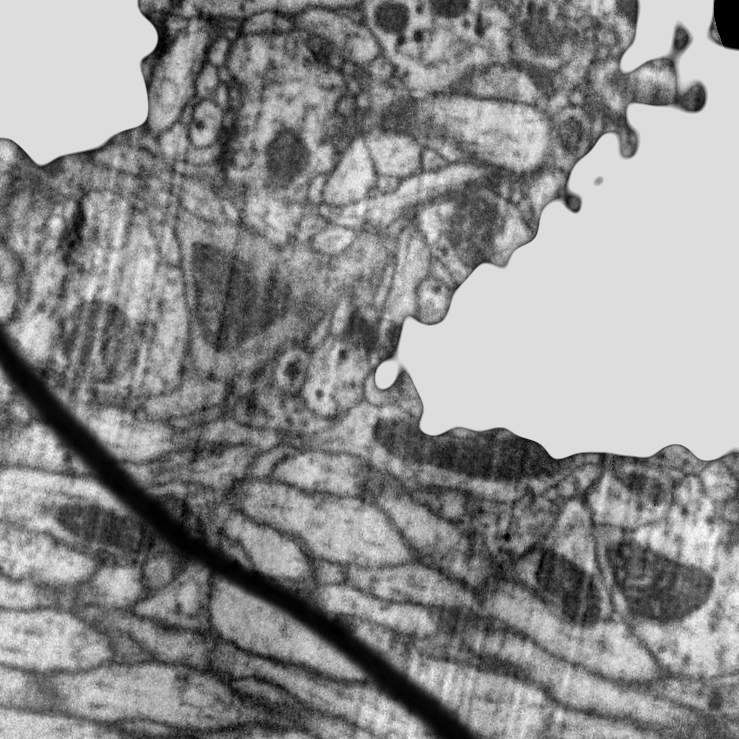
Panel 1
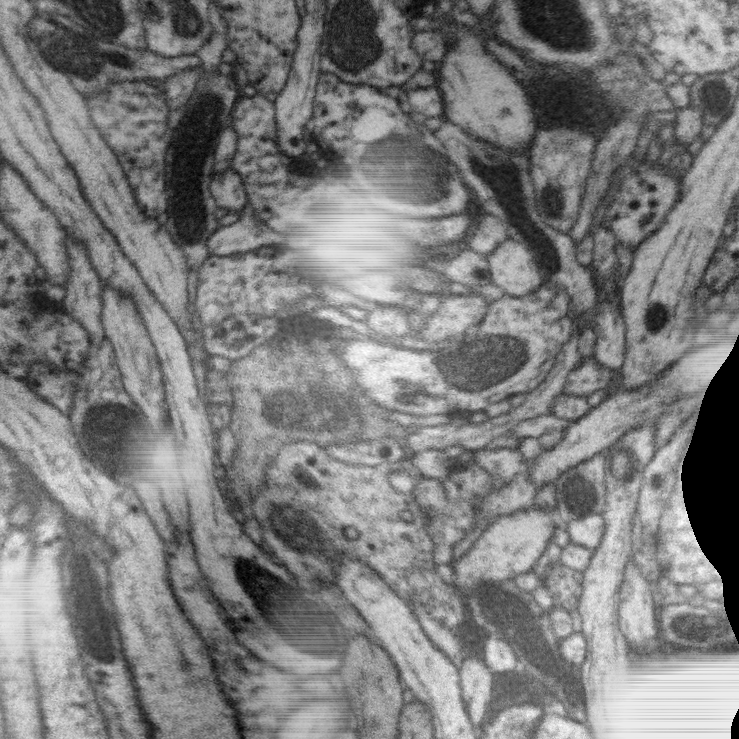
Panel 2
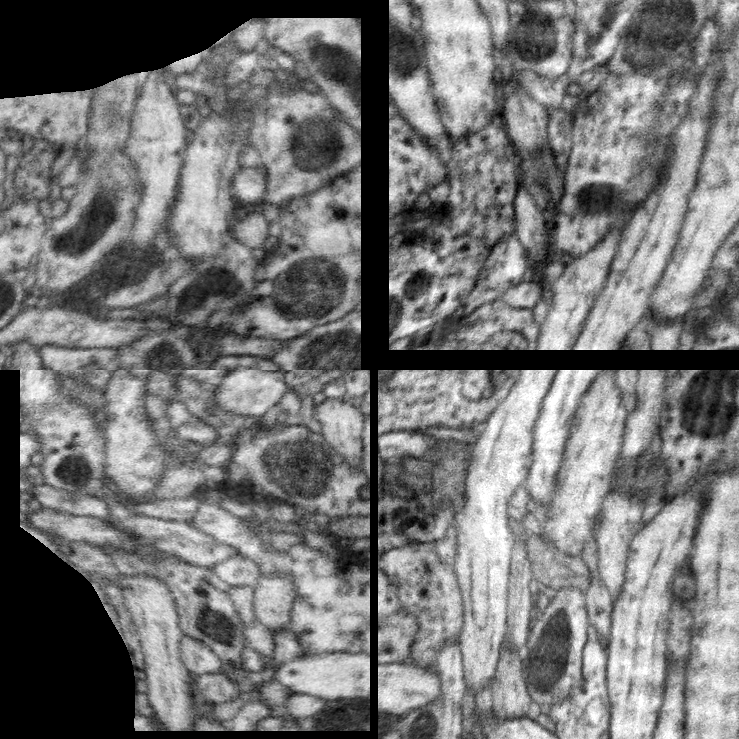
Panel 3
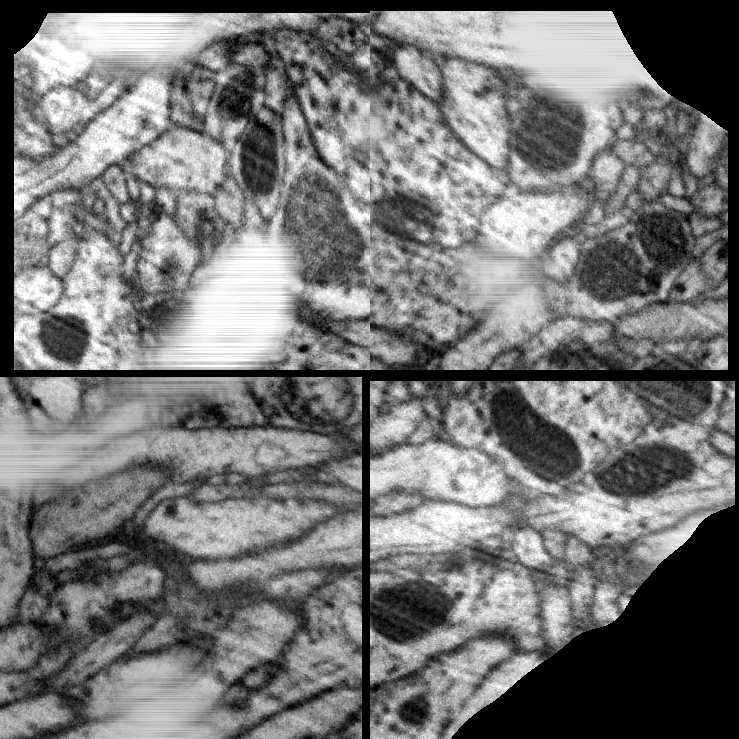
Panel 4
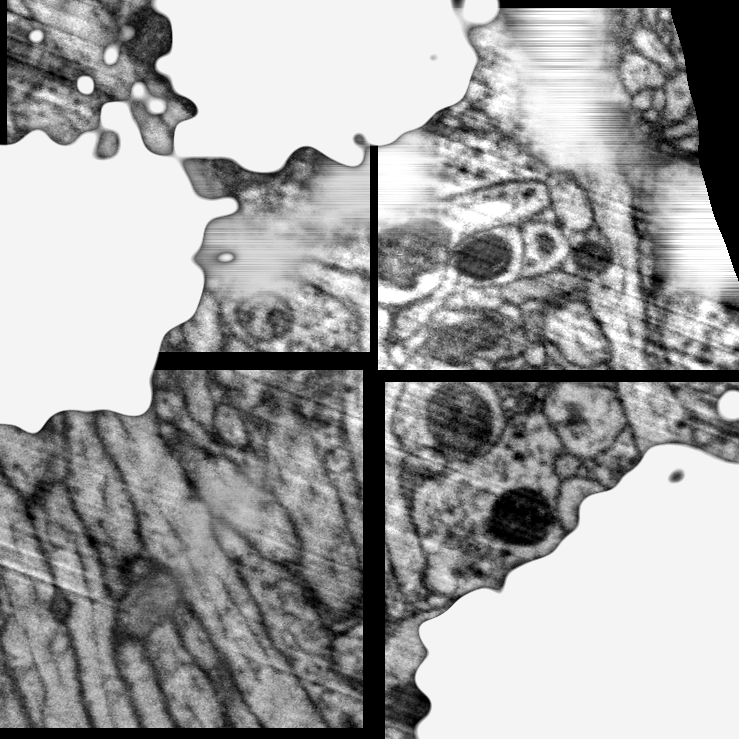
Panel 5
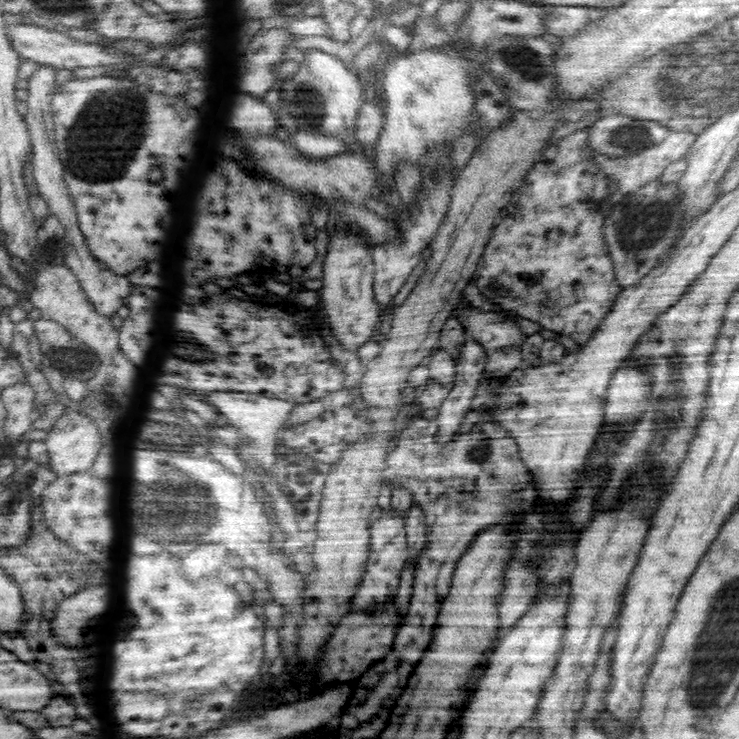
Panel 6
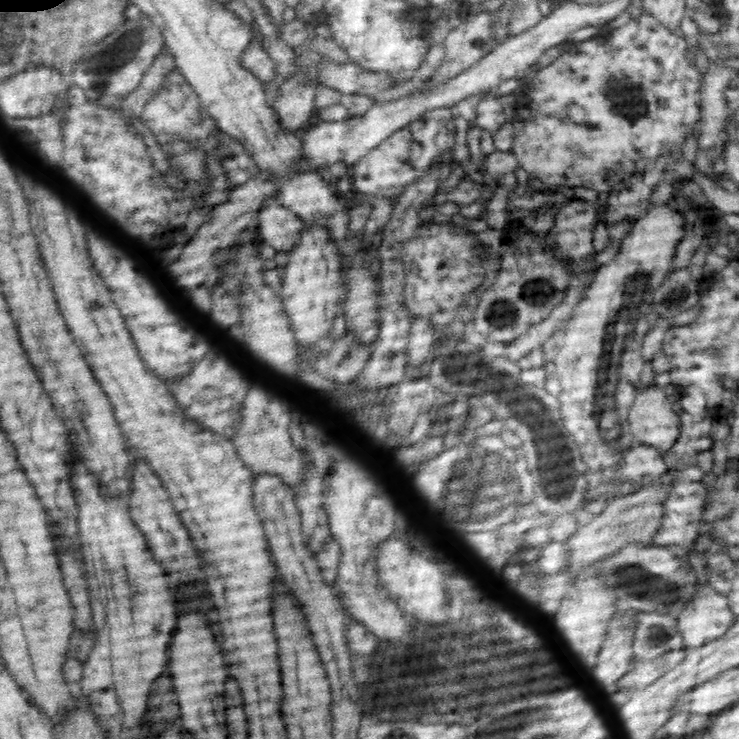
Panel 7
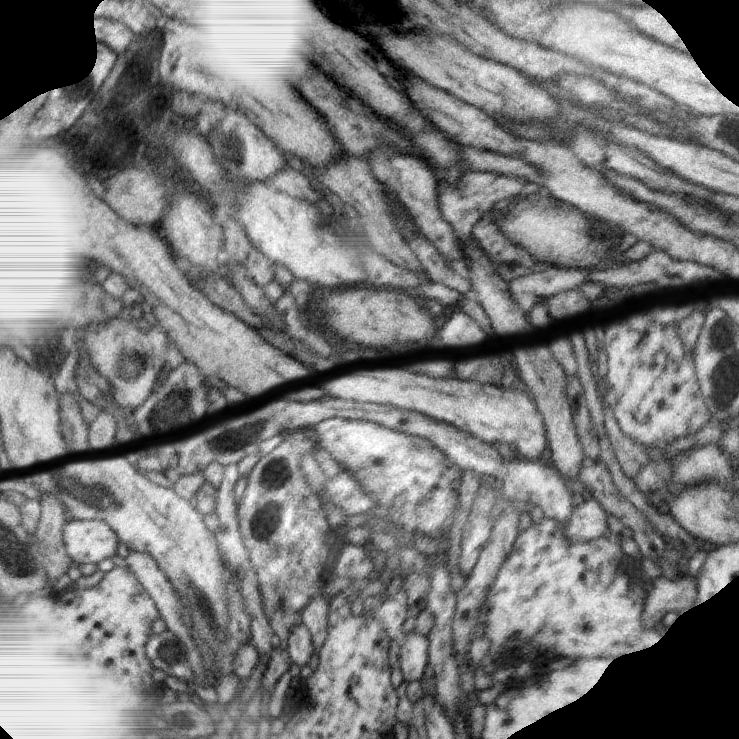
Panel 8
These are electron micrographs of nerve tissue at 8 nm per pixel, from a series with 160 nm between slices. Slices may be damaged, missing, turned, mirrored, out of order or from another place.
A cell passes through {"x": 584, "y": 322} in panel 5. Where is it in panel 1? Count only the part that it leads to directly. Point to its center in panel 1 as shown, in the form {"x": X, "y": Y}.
{"x": 396, "y": 155}

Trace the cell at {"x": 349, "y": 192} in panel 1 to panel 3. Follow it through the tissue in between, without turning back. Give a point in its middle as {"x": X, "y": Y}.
{"x": 343, "y": 426}

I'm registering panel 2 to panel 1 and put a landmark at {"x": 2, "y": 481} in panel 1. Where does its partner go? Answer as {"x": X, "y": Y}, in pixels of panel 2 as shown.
{"x": 117, "y": 660}

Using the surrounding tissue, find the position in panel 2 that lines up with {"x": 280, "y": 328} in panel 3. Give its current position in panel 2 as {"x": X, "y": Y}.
{"x": 446, "y": 202}

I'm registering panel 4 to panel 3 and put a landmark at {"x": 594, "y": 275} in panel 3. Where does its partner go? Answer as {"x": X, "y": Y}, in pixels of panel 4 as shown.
{"x": 445, "y": 444}

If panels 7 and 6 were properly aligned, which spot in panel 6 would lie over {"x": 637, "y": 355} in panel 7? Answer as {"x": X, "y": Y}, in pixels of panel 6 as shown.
{"x": 83, "y": 402}

